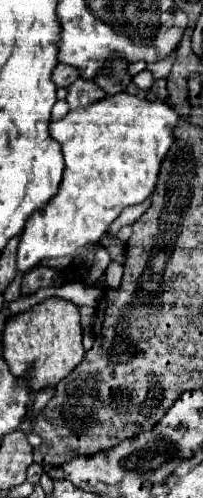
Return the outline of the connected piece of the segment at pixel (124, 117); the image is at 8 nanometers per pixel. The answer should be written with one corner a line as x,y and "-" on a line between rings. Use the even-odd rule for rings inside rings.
119,93
105,97
85,109
71,109
63,119
49,123
49,135
63,147
65,155
65,173
59,187
59,193
45,205
35,211
23,229
19,251
17,251
17,269
21,273
33,269
43,259
53,257
73,257
77,249
83,249
89,243
99,241
107,227
119,217
119,213
151,197
159,167
167,155
173,139
173,127
177,125
179,115
163,101
147,101
133,97
129,93

